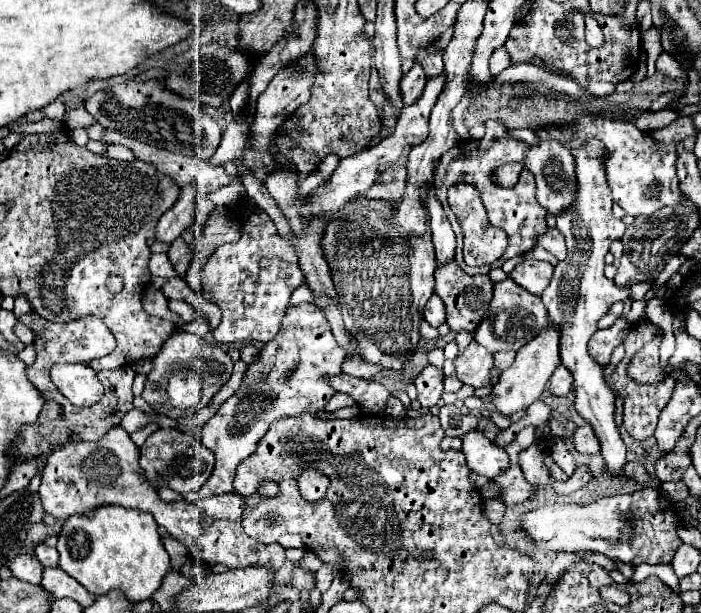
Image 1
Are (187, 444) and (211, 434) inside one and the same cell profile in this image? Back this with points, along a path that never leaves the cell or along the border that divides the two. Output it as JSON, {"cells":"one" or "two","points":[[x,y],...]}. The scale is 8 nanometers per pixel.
{"cells":"two","points":[[183,497],[187,496],[189,493],[198,491],[207,482],[207,479],[212,475],[212,470],[215,466],[215,454],[200,439]]}

